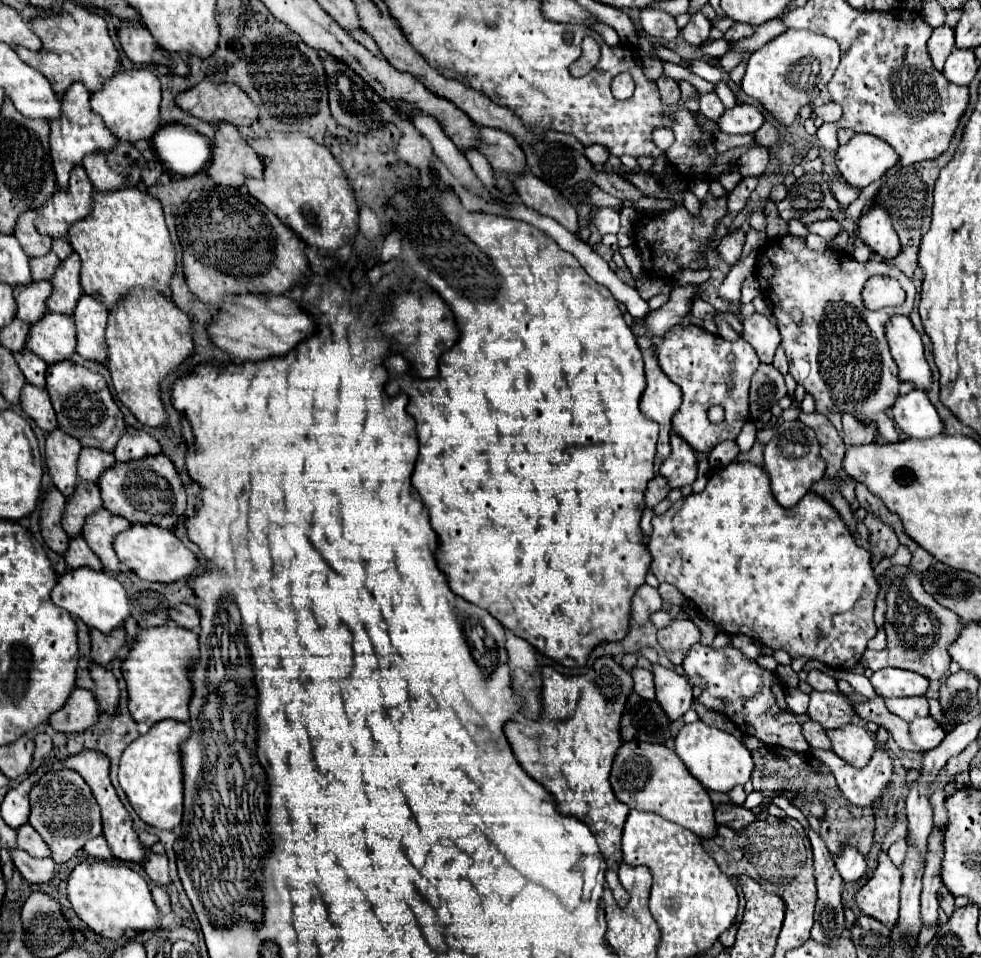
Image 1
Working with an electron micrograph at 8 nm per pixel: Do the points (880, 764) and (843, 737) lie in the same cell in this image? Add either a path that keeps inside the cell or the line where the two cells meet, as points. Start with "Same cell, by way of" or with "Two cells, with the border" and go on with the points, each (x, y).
Two cells, with the border (831, 750), (842, 760), (853, 765), (854, 768), (862, 769), (872, 759), (872, 754), (877, 746), (874, 733)

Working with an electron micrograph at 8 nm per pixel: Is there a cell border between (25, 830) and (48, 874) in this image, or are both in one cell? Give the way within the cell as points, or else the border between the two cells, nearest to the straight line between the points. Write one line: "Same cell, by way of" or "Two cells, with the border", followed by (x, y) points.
Two cells, with the border (17, 847), (21, 848), (22, 850), (25, 850), (28, 854), (30, 854), (30, 856), (33, 856), (34, 858), (49, 857)

